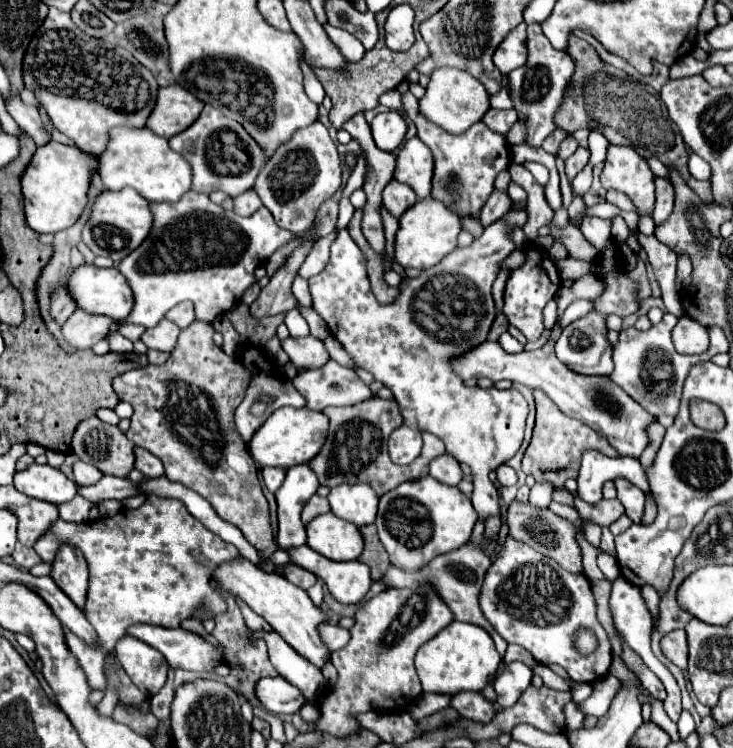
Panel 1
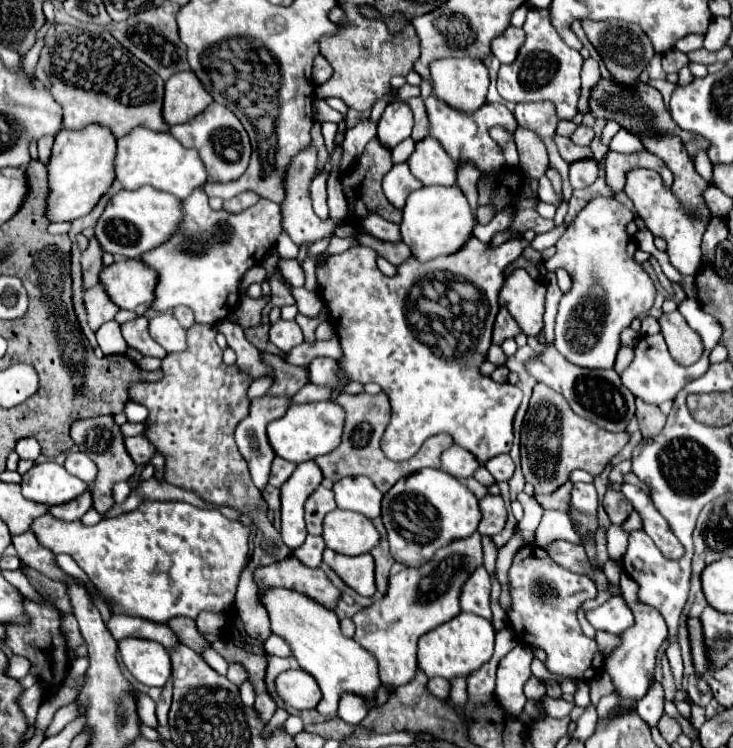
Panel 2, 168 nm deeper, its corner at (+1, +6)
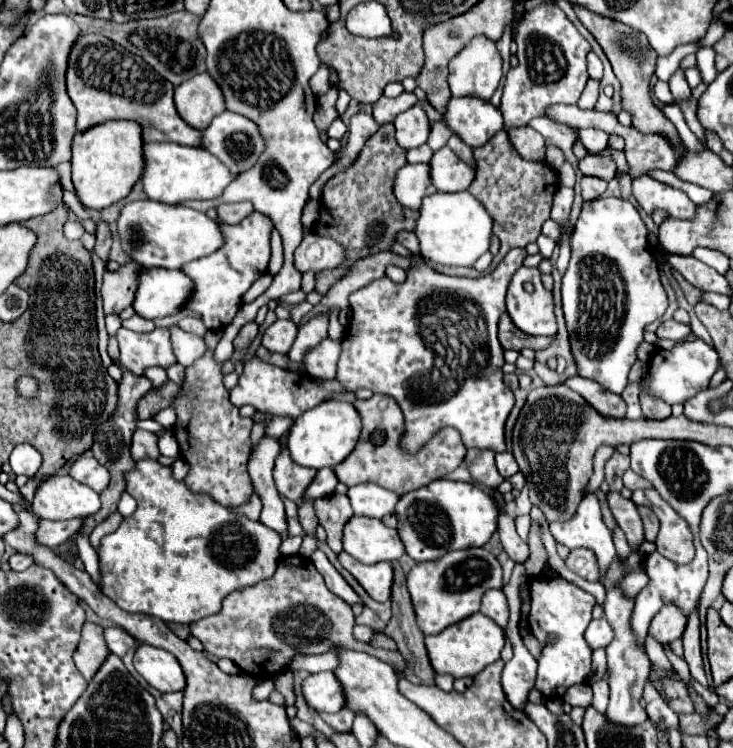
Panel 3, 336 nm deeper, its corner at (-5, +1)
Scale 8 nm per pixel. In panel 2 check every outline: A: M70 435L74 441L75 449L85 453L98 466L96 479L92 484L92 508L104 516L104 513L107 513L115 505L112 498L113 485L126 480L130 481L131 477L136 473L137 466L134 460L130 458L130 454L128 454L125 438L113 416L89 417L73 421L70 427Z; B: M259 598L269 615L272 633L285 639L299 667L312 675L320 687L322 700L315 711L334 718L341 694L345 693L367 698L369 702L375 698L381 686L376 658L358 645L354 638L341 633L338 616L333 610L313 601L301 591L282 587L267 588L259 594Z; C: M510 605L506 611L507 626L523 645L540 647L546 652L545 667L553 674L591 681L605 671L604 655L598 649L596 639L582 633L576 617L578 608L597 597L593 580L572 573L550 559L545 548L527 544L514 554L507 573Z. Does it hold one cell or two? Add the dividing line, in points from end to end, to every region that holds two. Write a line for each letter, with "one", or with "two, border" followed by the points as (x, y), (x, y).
A: one
B: one
C: one

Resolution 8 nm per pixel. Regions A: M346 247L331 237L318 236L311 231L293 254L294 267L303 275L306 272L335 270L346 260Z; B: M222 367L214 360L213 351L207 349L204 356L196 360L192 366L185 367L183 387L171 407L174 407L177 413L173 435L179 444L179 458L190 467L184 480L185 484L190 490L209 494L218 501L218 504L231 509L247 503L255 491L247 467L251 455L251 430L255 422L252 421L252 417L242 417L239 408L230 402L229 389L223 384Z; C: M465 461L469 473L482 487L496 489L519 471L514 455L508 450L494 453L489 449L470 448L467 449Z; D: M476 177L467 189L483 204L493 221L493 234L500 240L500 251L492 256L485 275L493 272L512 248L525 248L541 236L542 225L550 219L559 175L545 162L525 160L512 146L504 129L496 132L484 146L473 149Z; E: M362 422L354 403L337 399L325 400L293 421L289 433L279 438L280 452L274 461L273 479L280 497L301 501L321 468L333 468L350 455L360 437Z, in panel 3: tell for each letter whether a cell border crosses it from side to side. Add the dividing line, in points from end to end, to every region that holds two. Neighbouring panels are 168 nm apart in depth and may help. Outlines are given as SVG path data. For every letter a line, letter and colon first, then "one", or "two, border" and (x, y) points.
A: one
B: one
C: two, border (495, 453), (495, 466), (505, 478)
D: one
E: two, border (288, 433), (286, 447), (289, 455), (297, 463), (312, 467), (316, 471)

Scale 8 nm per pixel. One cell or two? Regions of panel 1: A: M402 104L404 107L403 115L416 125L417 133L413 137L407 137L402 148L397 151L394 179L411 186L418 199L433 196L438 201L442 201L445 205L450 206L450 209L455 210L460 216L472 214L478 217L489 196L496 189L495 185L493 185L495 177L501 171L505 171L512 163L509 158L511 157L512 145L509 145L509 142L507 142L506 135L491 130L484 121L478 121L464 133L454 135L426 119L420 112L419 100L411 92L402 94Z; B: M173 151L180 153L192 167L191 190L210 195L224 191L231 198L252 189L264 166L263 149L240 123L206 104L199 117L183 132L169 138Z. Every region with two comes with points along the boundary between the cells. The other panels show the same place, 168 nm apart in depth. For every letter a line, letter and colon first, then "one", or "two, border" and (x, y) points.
A: two, border (415, 136), (429, 149), (433, 157), (431, 195)
B: one

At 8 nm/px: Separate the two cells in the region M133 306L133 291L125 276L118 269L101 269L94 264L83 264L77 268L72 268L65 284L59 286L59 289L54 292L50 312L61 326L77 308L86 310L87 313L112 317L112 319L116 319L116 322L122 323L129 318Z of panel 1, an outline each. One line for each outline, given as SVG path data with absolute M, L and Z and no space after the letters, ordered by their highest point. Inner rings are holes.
M83 264L77 268L72 268L65 285L70 290L72 299L77 302L78 308L86 310L87 313L112 317L112 319L116 319L116 322L126 321L134 306L133 291L125 276L115 268L101 269L94 264Z
M67 285L59 286L59 289L54 292L50 305L50 312L53 318L62 326L77 308L77 302L70 296L70 290L67 288Z

